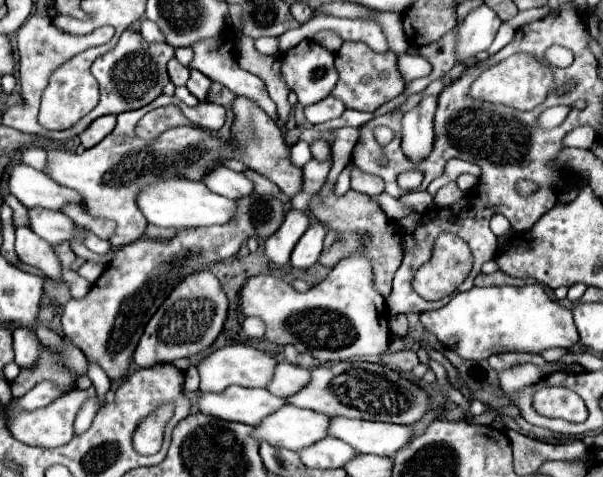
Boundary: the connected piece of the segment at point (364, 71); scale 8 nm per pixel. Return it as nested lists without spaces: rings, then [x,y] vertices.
[[[343,42],[341,50],[337,50],[335,54],[335,68],[339,72],[339,82],[331,94],[339,98],[345,104],[345,108],[375,112],[379,106],[397,98],[405,90],[405,84],[397,70],[397,56],[393,52],[377,54],[371,48],[367,48],[367,44]]]

